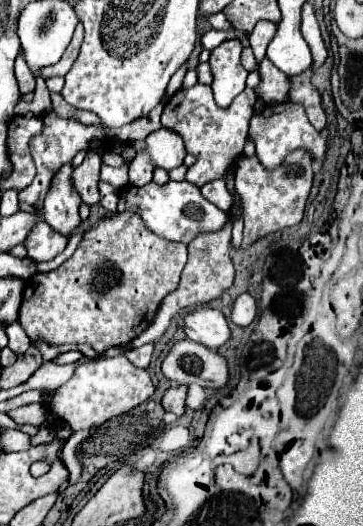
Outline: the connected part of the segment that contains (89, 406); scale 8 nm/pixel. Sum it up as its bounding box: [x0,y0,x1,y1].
[50,357,156,485]

